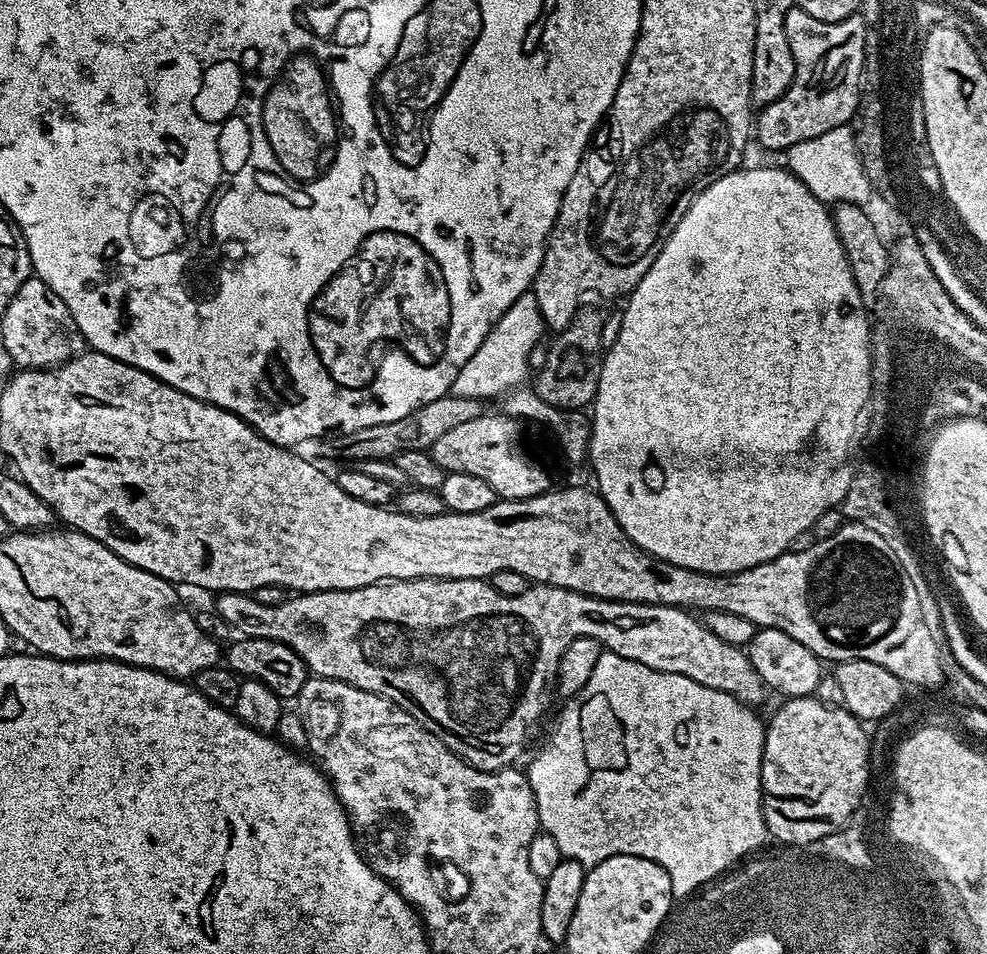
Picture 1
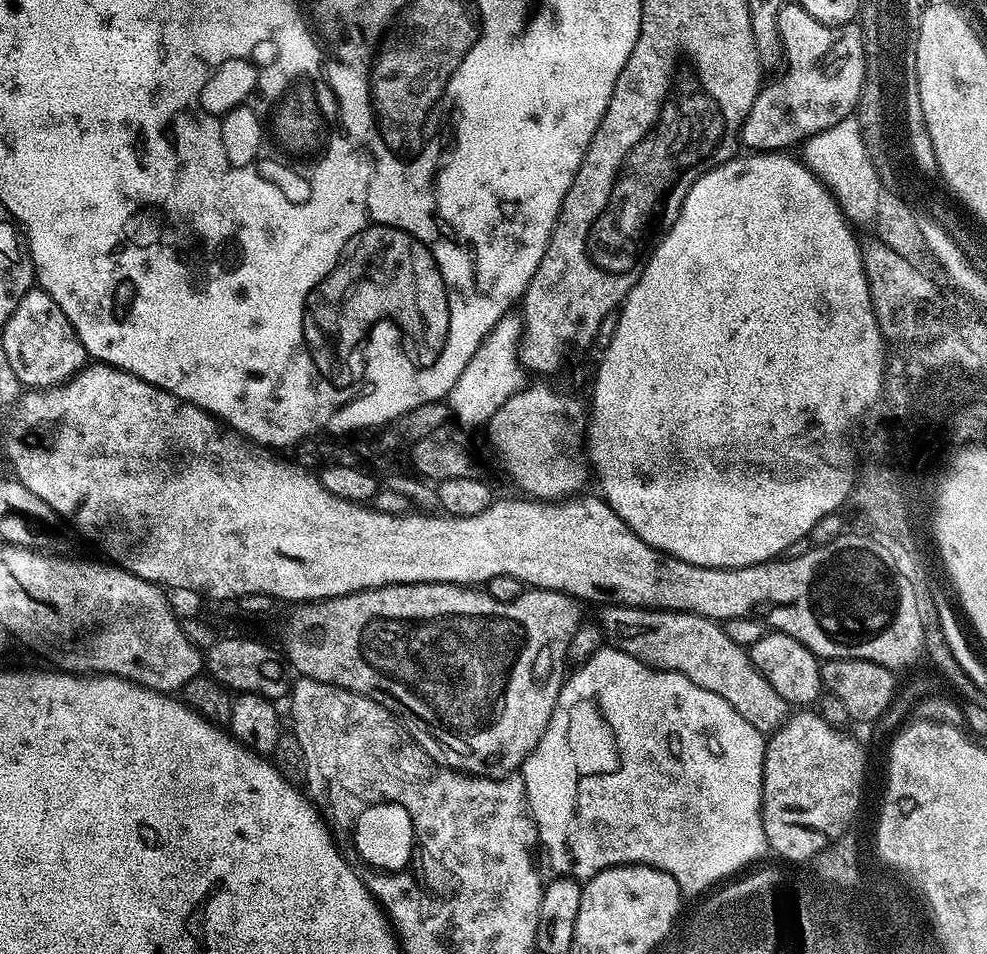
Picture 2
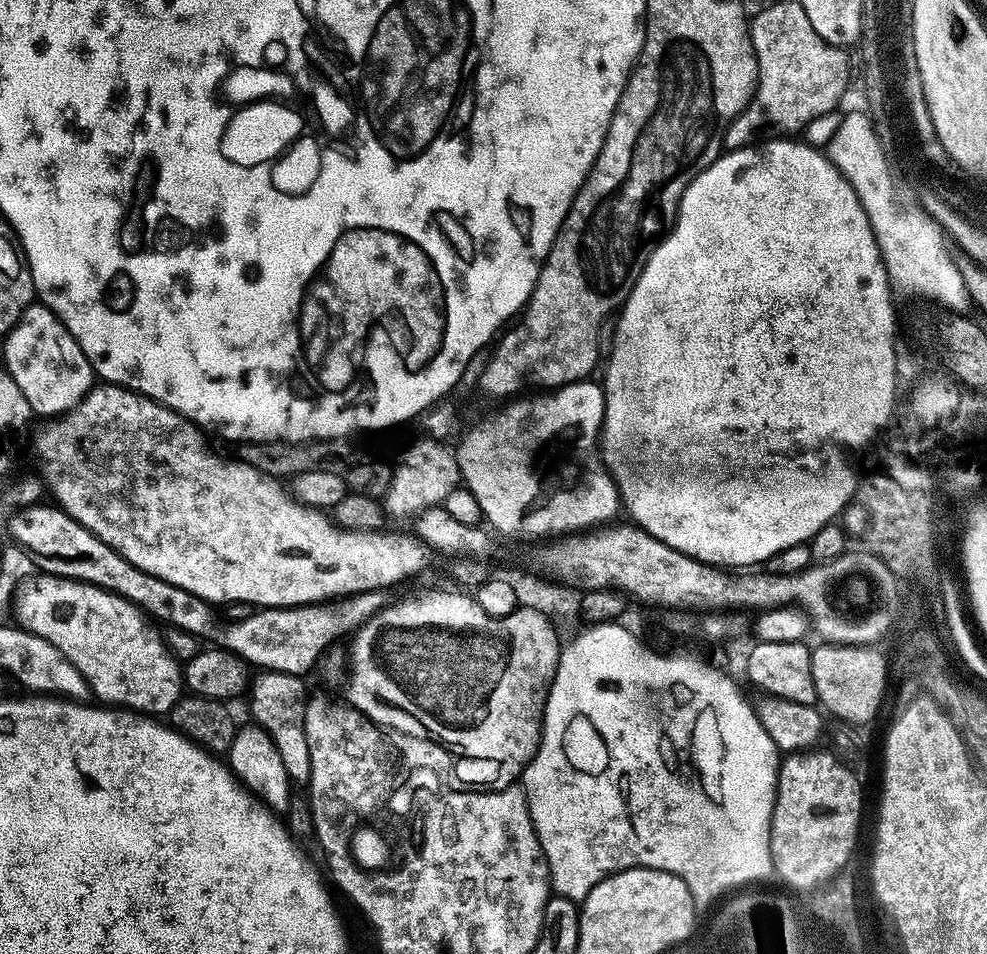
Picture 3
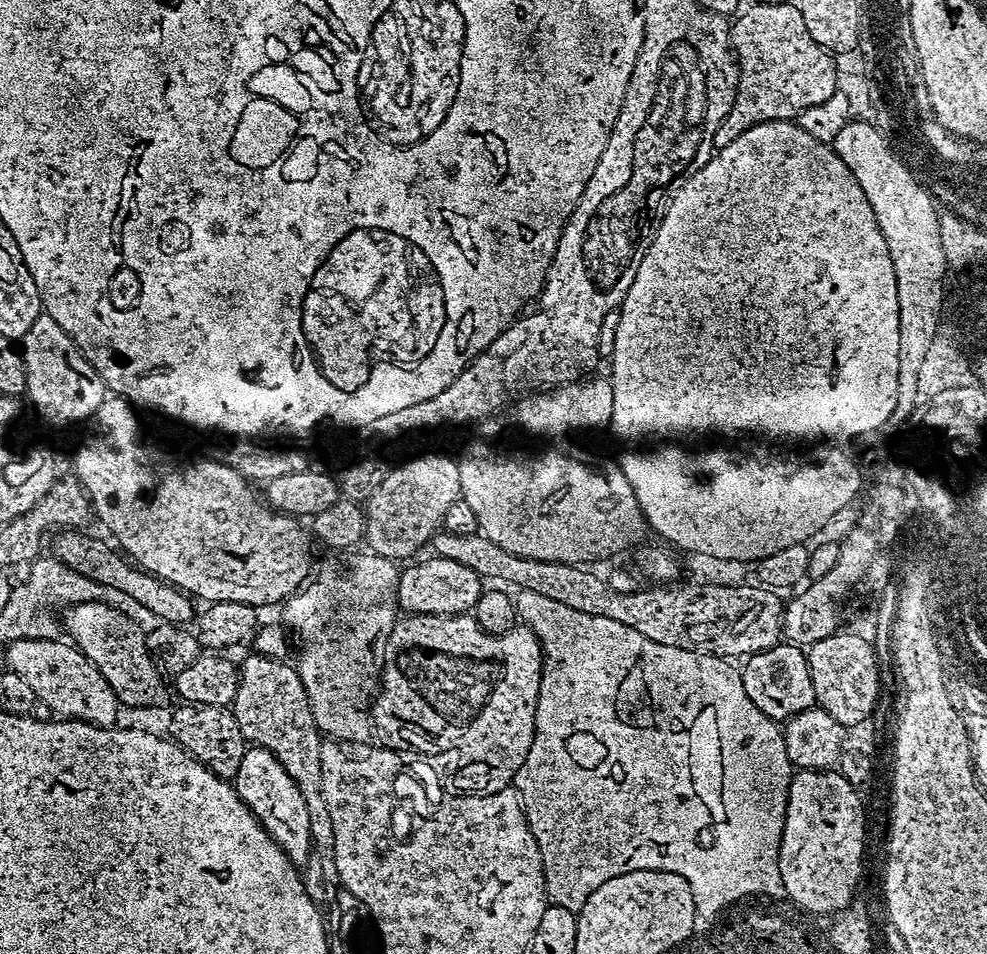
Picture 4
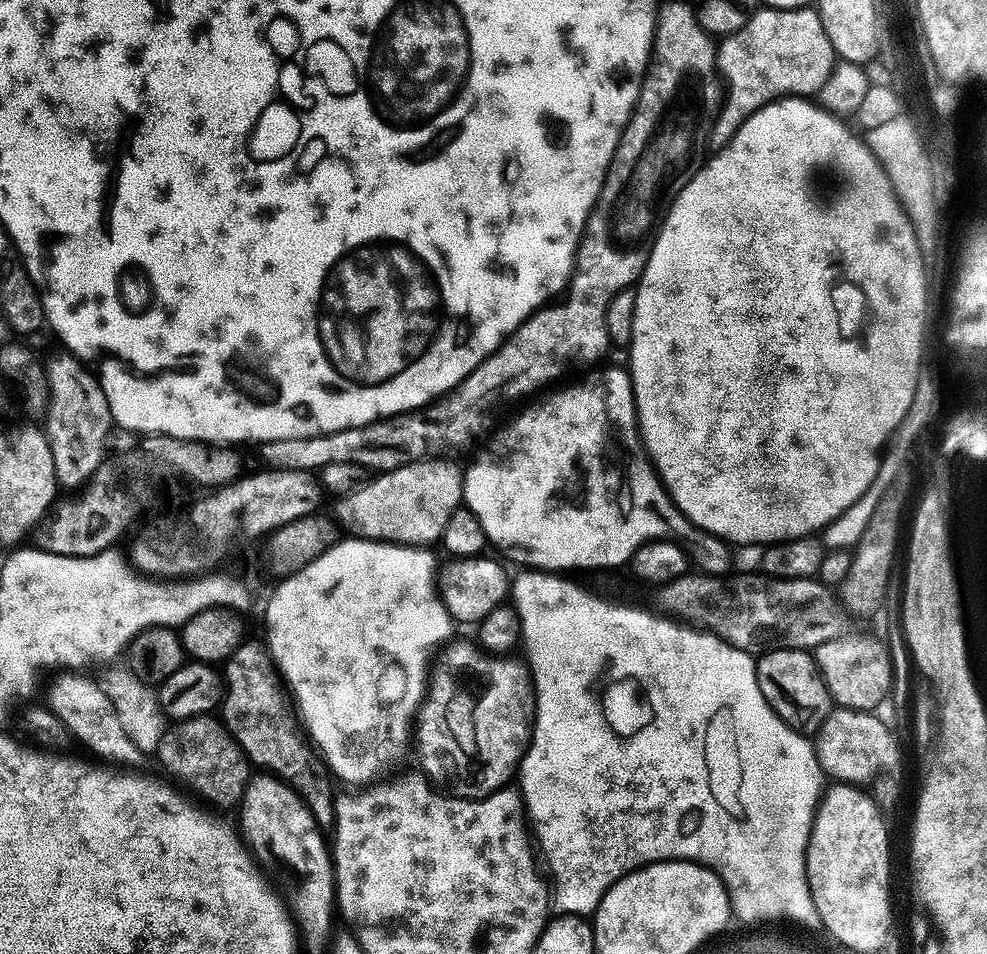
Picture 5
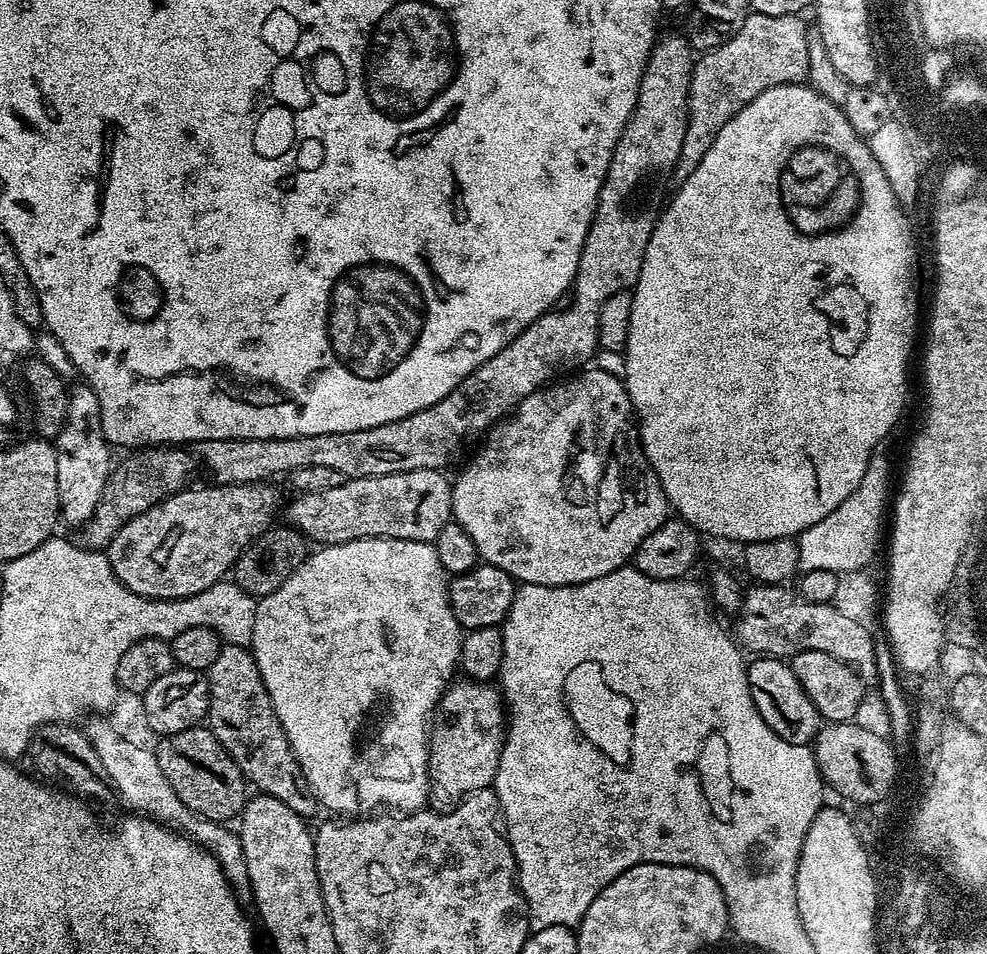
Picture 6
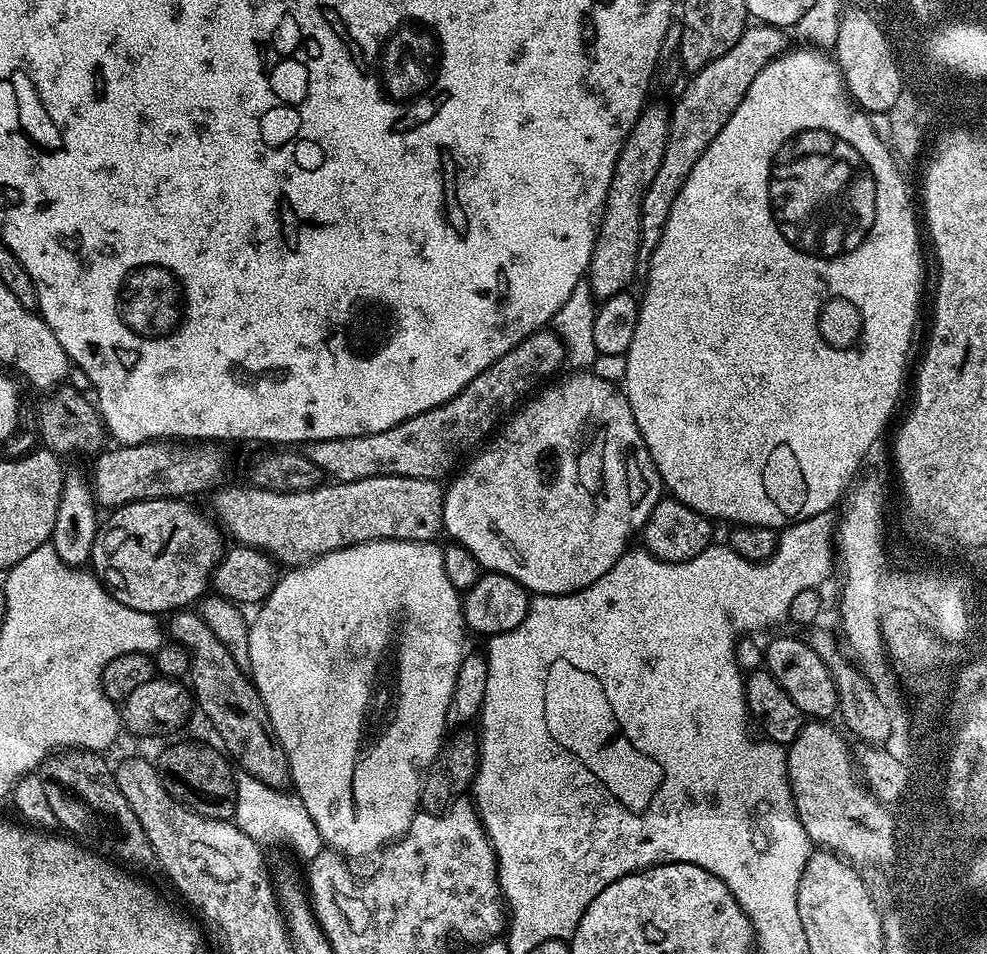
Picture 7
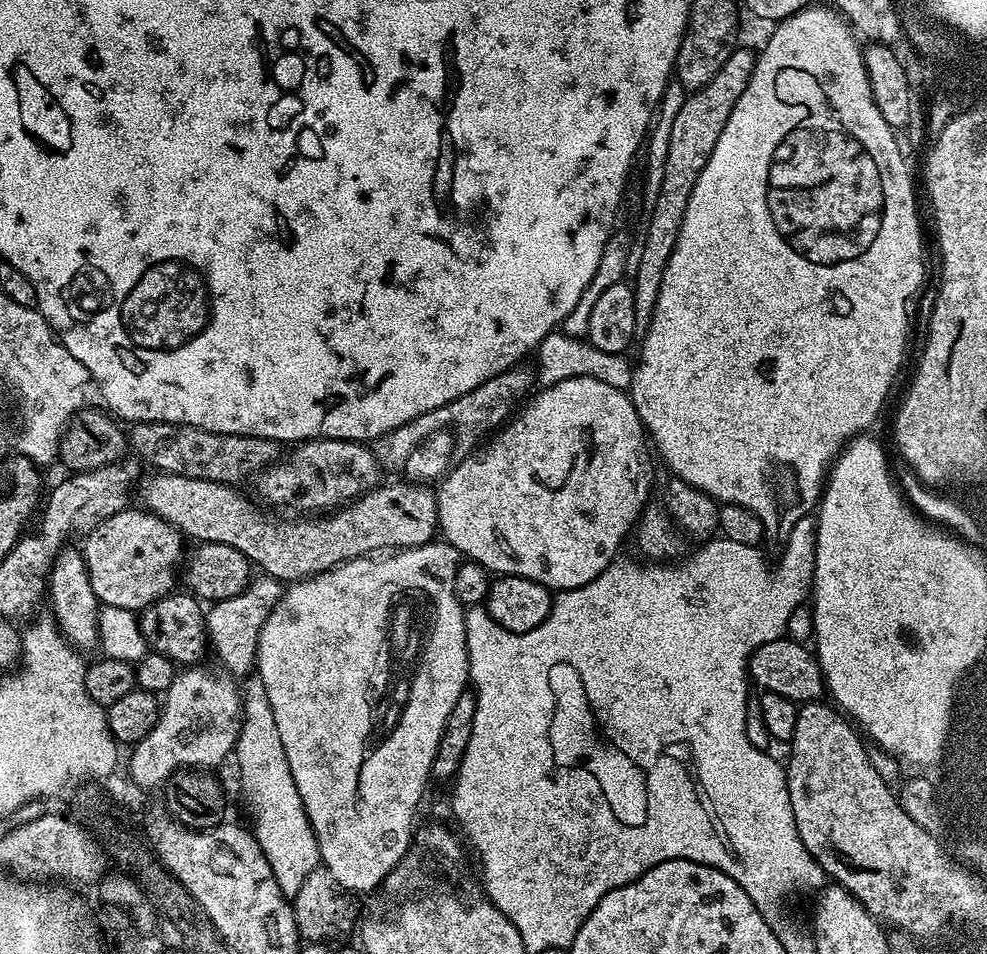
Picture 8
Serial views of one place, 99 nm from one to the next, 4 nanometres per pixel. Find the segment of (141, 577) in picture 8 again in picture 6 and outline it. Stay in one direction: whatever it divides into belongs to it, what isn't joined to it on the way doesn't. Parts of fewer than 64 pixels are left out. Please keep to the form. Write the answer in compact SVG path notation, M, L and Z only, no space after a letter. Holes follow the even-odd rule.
M271 483L209 485L200 488L192 488L193 486L190 486L180 492L176 492L172 496L160 500L150 510L143 511L142 514L136 515L130 520L125 520L122 527L119 528L118 533L107 546L106 555L112 572L132 593L142 597L150 597L152 600L177 600L178 598L192 597L194 594L201 593L202 590L209 589L210 586L223 579L233 569L237 559L249 543L271 527L273 523L271 520L280 506L280 494L274 487L270 486Z

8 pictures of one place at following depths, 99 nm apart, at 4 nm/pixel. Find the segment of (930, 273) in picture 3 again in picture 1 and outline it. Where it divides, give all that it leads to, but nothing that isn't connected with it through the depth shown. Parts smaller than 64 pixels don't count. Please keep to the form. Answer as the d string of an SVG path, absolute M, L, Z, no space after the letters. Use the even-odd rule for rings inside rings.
M848 124L826 130L826 134L818 134L818 138L806 138L806 142L790 146L786 149L786 156L788 171L808 187L812 196L822 201L856 204L868 195L868 186L862 173L863 162L856 148L856 132Z

